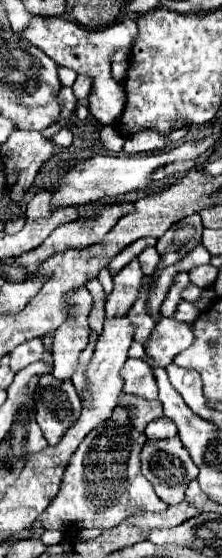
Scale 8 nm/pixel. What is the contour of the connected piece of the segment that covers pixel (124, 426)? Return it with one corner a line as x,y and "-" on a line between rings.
117,406
111,418
101,422
97,430
91,430
79,444
65,472
59,494
33,526
41,524
47,530
57,530
59,524
75,528
113,528
135,512
165,510
167,506
155,494
153,484
141,474
139,456
145,442
145,434
137,432
131,424
129,410
125,410
125,406

